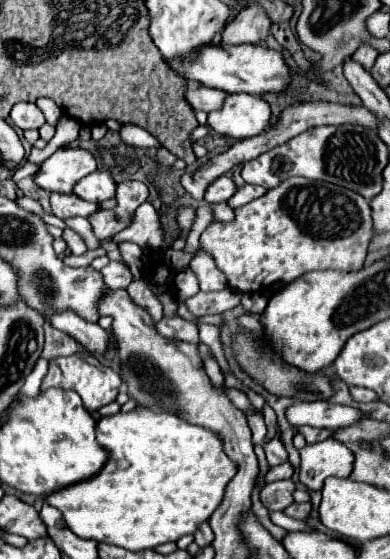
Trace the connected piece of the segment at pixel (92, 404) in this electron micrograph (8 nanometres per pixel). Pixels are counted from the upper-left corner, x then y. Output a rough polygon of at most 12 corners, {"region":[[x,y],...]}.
{"region":[[86,352],[54,358],[42,390],[80,394],[86,410],[116,400],[120,374]]}

